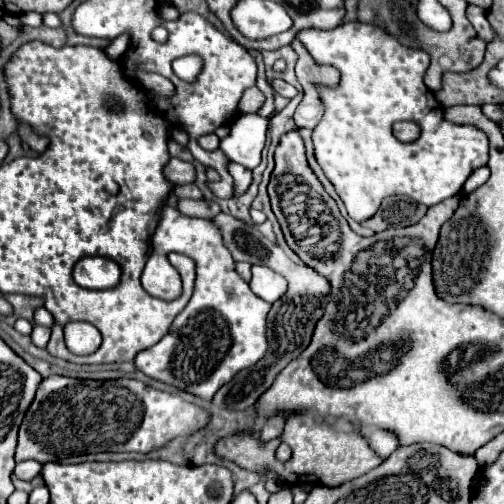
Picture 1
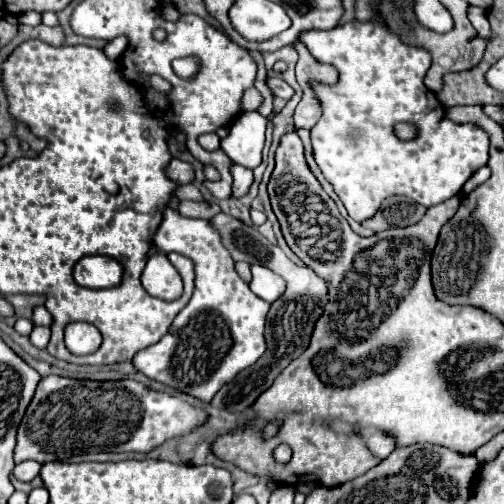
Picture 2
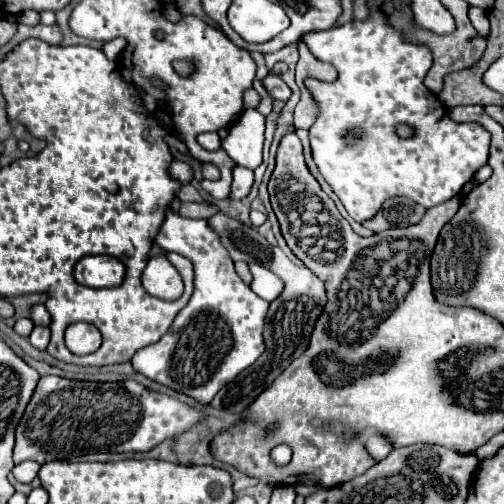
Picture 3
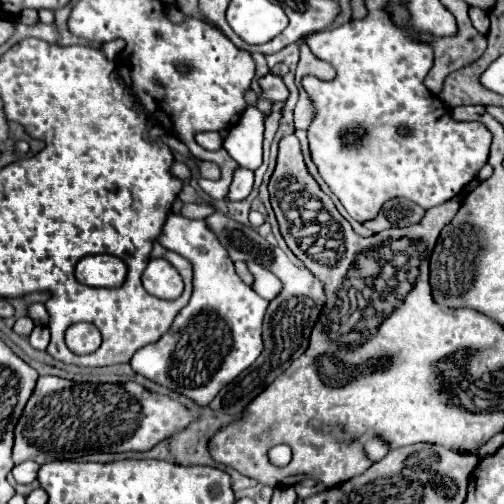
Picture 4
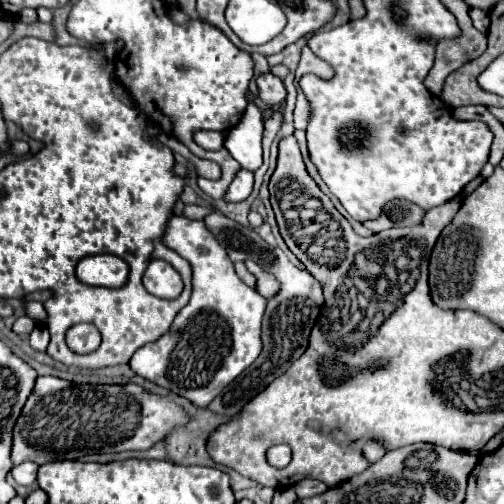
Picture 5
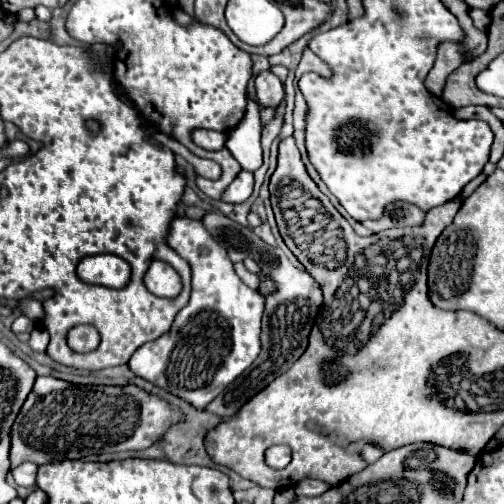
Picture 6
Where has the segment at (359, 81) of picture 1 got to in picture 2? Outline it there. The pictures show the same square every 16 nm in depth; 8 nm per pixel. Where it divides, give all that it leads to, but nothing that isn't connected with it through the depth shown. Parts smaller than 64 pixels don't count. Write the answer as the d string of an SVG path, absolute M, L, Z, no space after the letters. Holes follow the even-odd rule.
M374 12L372 20L368 22L354 20L332 30L303 32L300 34L300 42L306 45L318 61L330 62L340 72L340 78L334 86L312 84L316 100L322 108L322 116L312 126L310 140L316 164L320 166L324 178L332 184L350 218L356 222L372 218L380 204L390 196L408 196L426 208L436 206L460 194L468 178L488 162L488 132L476 124L456 124L446 118L444 106L422 82L432 64L430 52L420 46L404 44L400 36L386 24L380 12ZM398 122L412 122L418 130L416 138L400 140L394 134L394 126Z

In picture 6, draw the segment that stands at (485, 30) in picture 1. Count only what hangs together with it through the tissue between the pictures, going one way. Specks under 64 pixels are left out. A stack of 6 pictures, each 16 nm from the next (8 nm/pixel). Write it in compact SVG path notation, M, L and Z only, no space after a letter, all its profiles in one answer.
M472 8L472 10L470 10L470 16L472 16L476 28L480 28L480 30L486 30L486 28L488 28L488 24L490 24L490 16L488 16L486 10Z

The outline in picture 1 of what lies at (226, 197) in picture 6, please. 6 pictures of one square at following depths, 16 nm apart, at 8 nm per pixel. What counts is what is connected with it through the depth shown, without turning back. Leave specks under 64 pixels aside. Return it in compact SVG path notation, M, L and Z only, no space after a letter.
M232 162L230 164L230 174L234 178L234 188L236 188L234 196L242 196L250 188L250 184L252 184L252 172L248 168L238 166L236 162Z

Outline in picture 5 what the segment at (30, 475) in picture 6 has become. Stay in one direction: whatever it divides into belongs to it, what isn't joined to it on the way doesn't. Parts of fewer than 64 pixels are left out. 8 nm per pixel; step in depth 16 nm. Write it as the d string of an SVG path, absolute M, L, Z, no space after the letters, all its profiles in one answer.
M24 462L12 469L14 480L20 486L32 486L36 482L36 472L38 472L38 466L32 462Z

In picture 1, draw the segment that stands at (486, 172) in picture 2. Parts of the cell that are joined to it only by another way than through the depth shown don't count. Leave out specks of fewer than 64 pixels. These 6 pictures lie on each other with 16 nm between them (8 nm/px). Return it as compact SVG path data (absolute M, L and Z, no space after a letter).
M483 166L477 170L475 170L466 180L463 191L465 194L469 194L474 191L476 188L480 187L486 180L489 178L489 168L487 166Z

